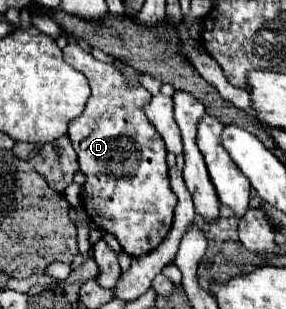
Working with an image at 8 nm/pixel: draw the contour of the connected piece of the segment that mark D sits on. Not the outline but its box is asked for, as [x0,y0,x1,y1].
[64,42,176,258]

